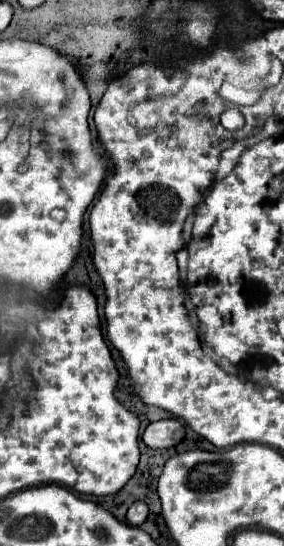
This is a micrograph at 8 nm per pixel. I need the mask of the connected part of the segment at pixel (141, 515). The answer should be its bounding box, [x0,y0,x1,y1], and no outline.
[128,502,148,526]

